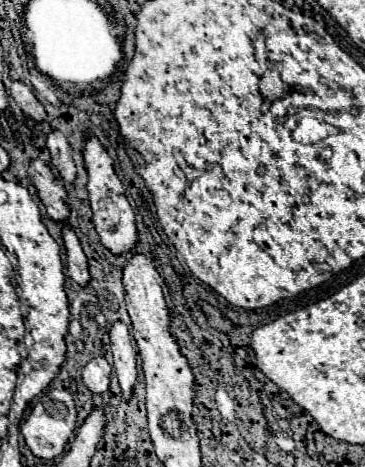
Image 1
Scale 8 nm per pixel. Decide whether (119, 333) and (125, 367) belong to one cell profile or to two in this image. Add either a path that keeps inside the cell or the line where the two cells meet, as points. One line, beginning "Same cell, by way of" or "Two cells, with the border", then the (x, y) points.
Same cell, by way of (126, 367)

